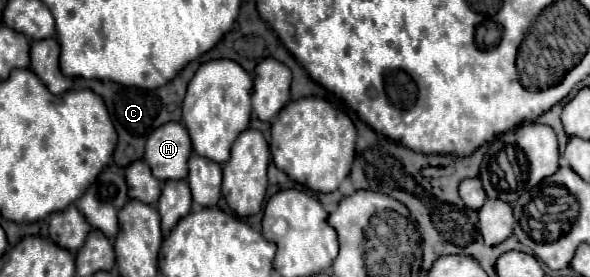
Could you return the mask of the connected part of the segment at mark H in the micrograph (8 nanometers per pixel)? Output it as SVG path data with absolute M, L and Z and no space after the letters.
M165 123L155 129L145 145L145 161L157 179L185 179L191 157L191 139L181 123Z

